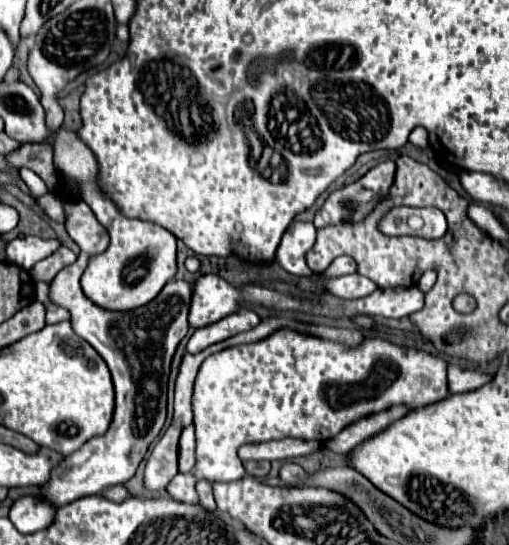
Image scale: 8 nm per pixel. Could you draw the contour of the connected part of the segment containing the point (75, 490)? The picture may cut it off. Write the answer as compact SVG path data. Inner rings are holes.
M82 199L64 201L64 213L66 213L66 231L80 247L80 253L72 265L64 267L50 281L50 299L56 305L62 305L70 311L70 315L72 315L70 321L72 321L72 329L76 331L76 335L86 339L100 353L100 357L106 361L106 365L112 373L112 381L114 381L116 407L114 407L114 417L112 417L108 431L100 437L92 437L78 451L68 455L66 461L62 461L62 465L58 469L54 469L54 475L48 481L48 485L44 485L46 501L50 501L58 507L62 507L70 501L76 501L80 497L86 497L86 495L98 495L108 487L126 483L136 473L148 445L158 437L158 433L166 421L166 385L168 385L168 375L170 375L170 361L174 357L178 343L188 333L188 313L190 313L190 301L192 301L192 283L172 279L164 285L164 289L158 293L158 297L152 303L138 307L134 311L126 311L126 313L114 313L114 311L104 313L104 309L94 305L84 295L82 287L80 287L80 277L82 277L84 269L88 267L90 257L100 255L108 249L108 231L98 223L94 213L88 209L88 205Z

